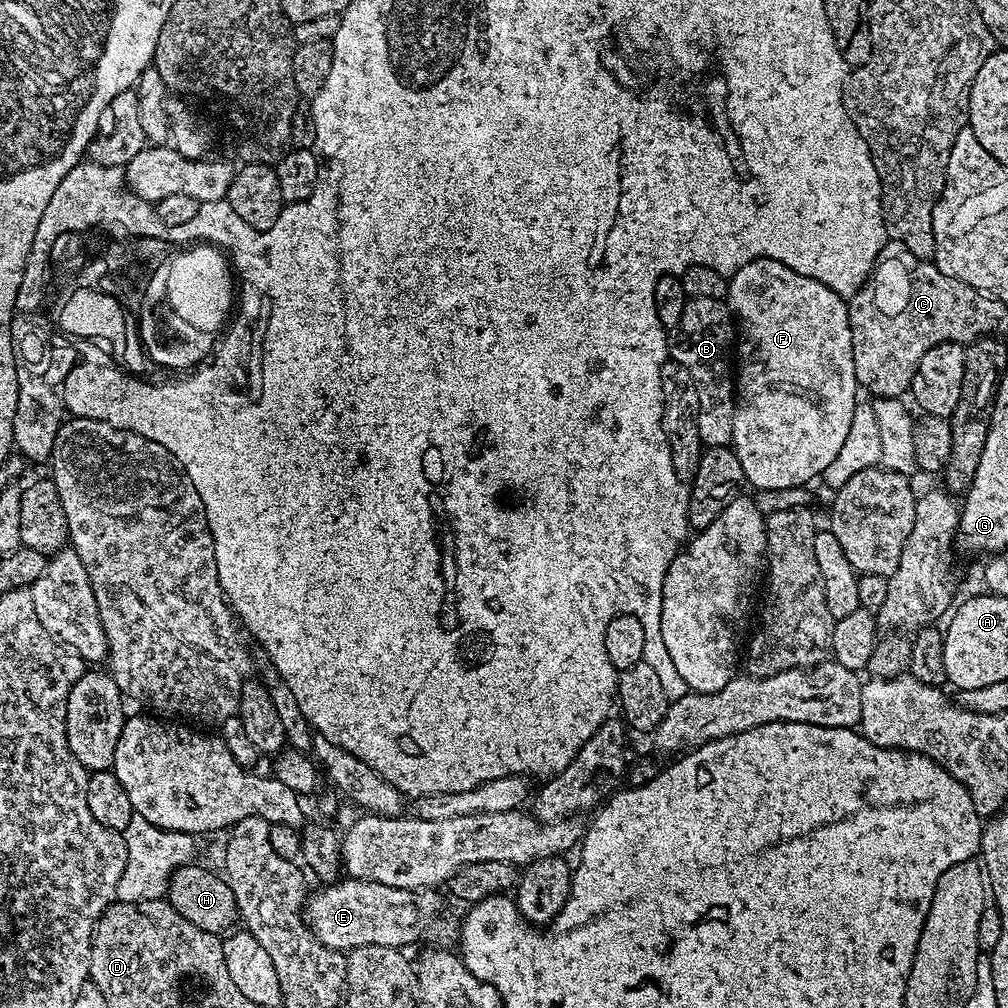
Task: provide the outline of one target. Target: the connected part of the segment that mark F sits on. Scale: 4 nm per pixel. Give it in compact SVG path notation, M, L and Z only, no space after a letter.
M755 260L754 262L746 262L746 266L742 266L736 272L733 272L728 281L728 294L726 303L732 309L732 315L738 321L739 331L744 336L744 357L739 357L738 360L738 383L736 389L736 409L732 417L734 418L734 434L732 435L731 449L736 453L738 462L742 462L742 474L745 481L749 485L753 484L753 489L756 490L786 490L787 488L798 488L801 486L811 485L811 480L823 477L826 466L830 466L830 462L834 462L834 457L837 456L838 450L842 450L842 442L846 442L846 434L850 431L850 422L854 419L854 410L858 403L858 385L856 375L854 374L854 350L852 349L852 335L850 334L850 318L848 317L848 306L845 297L834 294L834 290L830 290L826 286L822 286L822 282L818 282L814 278L806 278L806 274L798 274L794 270L790 270L790 266L782 266L782 262L774 262L773 260Z

